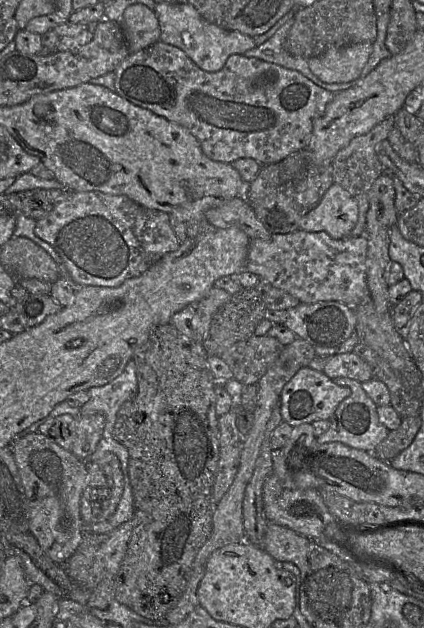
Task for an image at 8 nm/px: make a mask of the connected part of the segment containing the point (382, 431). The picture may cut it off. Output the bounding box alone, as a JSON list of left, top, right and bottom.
[316,378,389,452]

